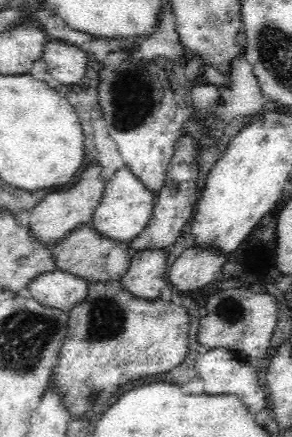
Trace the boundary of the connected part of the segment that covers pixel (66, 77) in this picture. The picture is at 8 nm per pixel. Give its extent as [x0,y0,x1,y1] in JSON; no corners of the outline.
[42,39,88,85]

